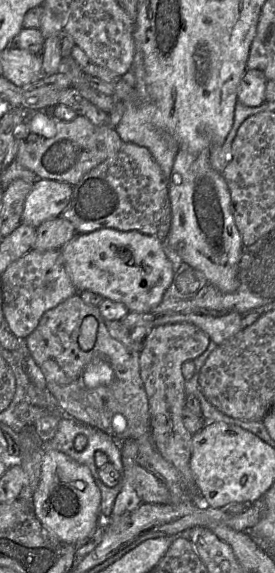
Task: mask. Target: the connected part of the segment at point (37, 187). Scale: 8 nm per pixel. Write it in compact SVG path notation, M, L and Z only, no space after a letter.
M37 179L26 197L21 223L37 228L47 220L59 217L69 204L73 186L56 180Z

